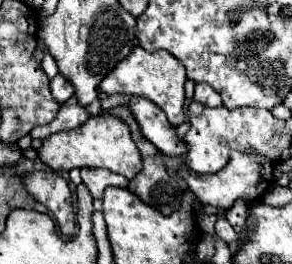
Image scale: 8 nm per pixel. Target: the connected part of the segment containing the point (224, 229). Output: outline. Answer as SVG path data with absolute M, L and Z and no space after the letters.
M219 211L219 219L217 219L217 223L215 223L215 235L221 237L223 241L227 241L227 243L235 243L235 241L239 239L239 235L233 231L233 227L229 225L229 221L225 219L223 213L225 213L225 211Z

